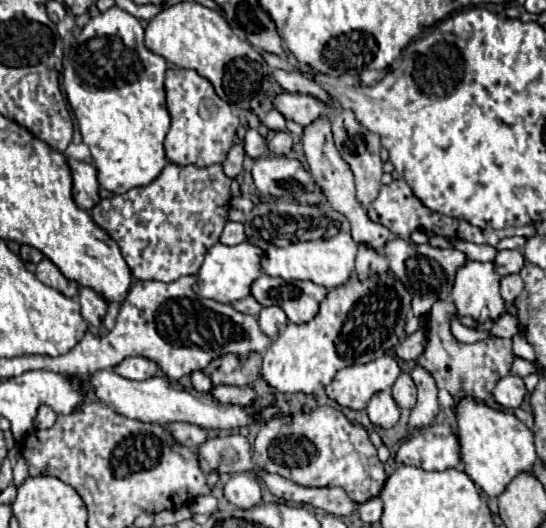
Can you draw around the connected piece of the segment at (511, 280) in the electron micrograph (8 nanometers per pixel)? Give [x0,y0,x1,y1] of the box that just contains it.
[501,274,523,302]

